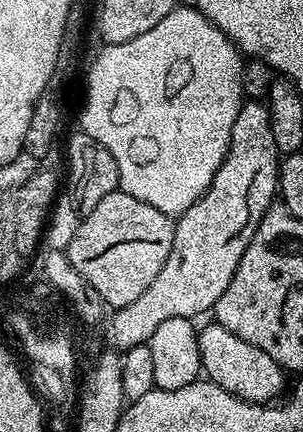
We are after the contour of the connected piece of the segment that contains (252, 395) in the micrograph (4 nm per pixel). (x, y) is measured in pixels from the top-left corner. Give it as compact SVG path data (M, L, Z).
M211 321L210 326L201 327L198 330L198 351L202 361L202 374L211 382L215 382L220 388L232 392L245 402L273 403L279 397L278 394L287 389L287 371L282 369L268 352L260 352L256 344L248 344L248 340L240 340L240 336L232 336L228 328L220 323Z

